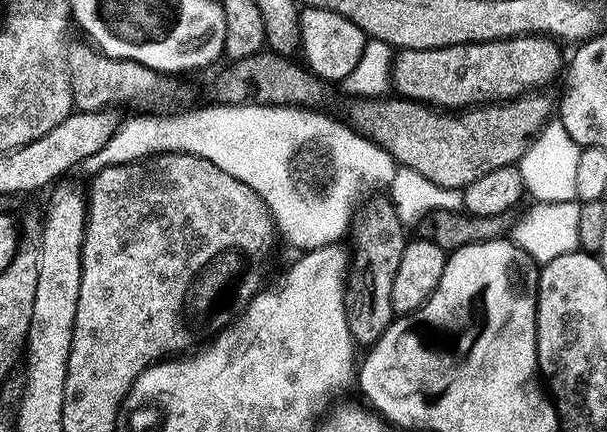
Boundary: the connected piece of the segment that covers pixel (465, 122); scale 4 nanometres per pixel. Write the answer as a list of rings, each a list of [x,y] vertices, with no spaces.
[[[530,92],[503,102],[471,106],[460,113],[446,112],[440,108],[426,106],[424,102],[413,102],[400,96],[354,97],[350,102],[353,103],[346,108],[345,114],[343,113],[344,121],[358,134],[370,138],[376,146],[386,150],[398,167],[414,169],[433,184],[459,191],[464,191],[465,187],[479,180],[479,176],[487,176],[487,172],[495,168],[519,163],[530,143],[555,114],[554,99],[552,102],[545,92]]]

